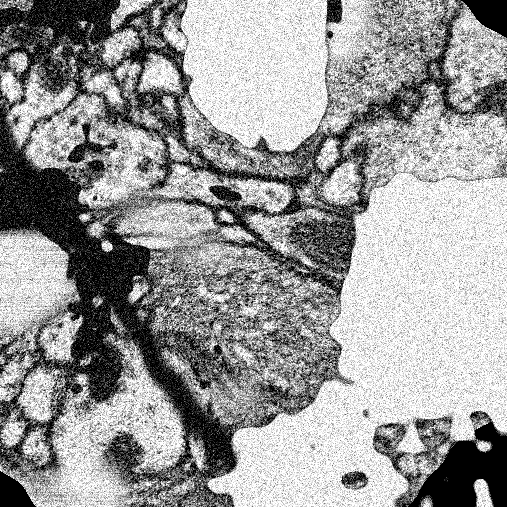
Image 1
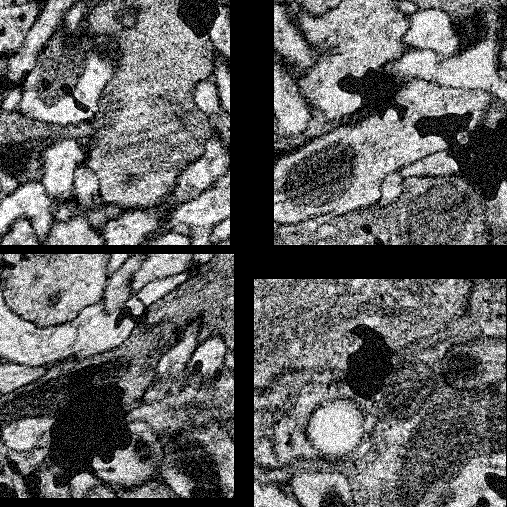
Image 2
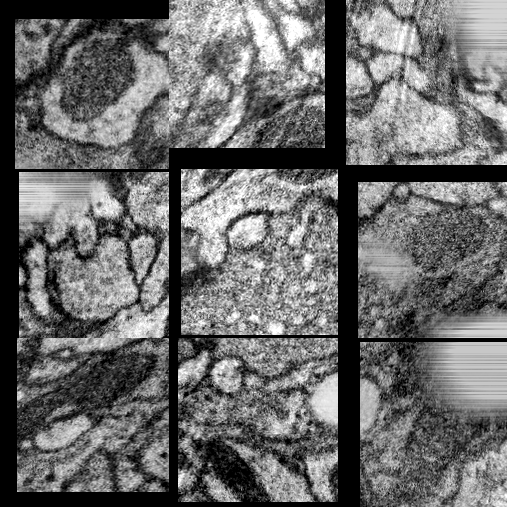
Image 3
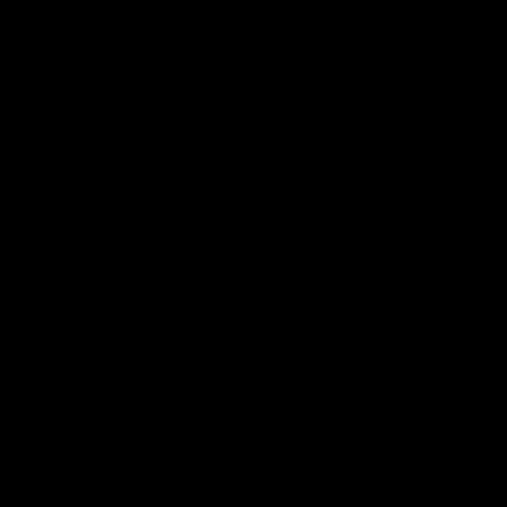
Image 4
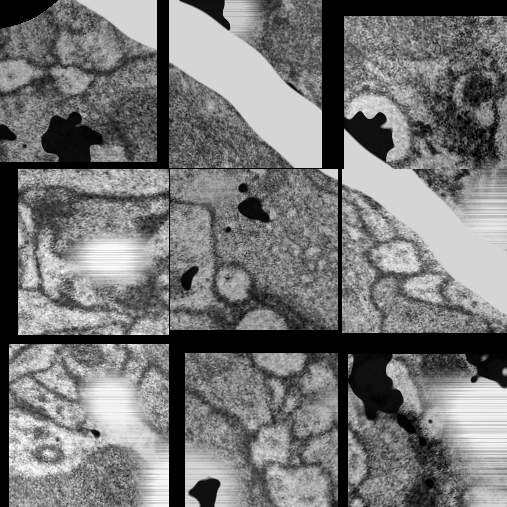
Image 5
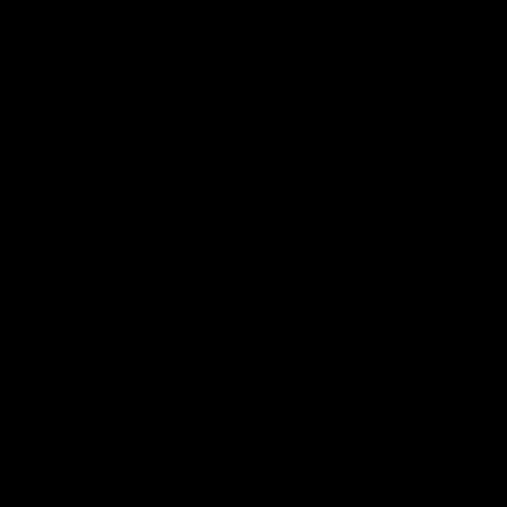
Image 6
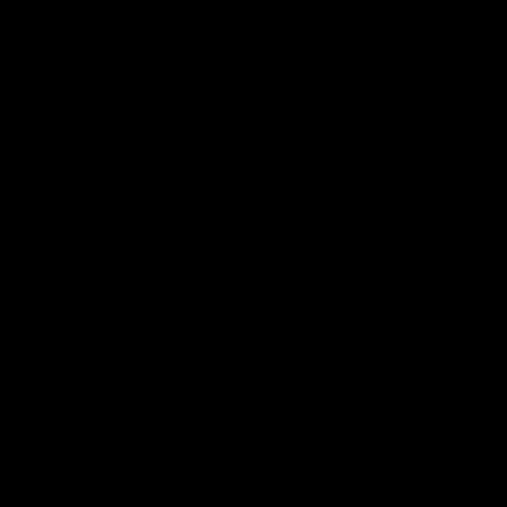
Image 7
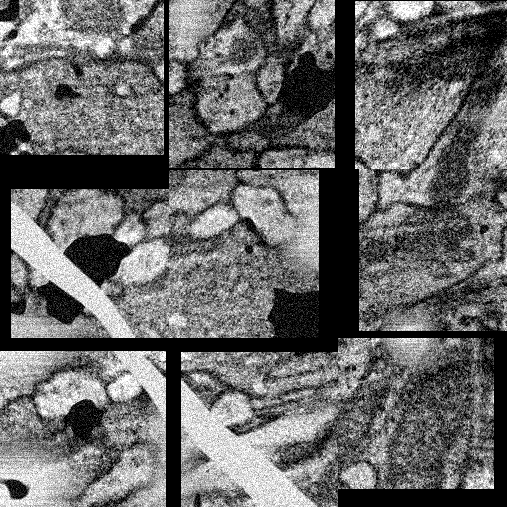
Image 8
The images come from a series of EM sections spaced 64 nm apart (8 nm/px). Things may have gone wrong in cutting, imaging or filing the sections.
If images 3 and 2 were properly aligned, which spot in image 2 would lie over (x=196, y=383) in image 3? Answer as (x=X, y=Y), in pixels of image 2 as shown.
(x=171, y=382)

